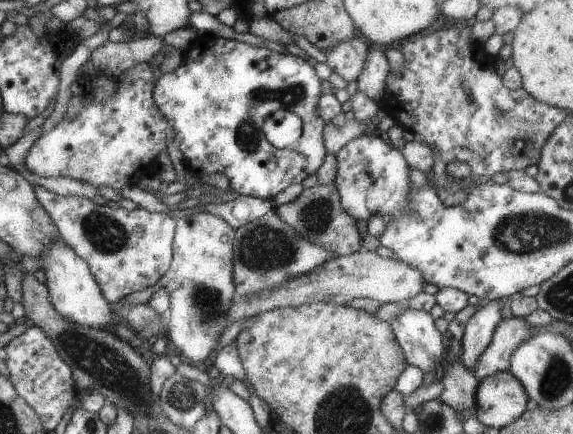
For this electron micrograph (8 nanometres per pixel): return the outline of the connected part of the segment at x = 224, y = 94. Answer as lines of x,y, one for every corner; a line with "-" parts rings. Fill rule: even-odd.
210,35
198,37
182,59
180,67
160,77
153,89
153,100
176,132
175,143
183,153
188,171
196,178
224,173
236,194
272,200
290,184
302,183
308,175
317,173
327,151
323,136
326,123
318,111
322,80
316,76
314,64
290,53
275,53
268,48
-
278,110
295,113
303,121
301,136
290,147
274,147
262,131
266,116

